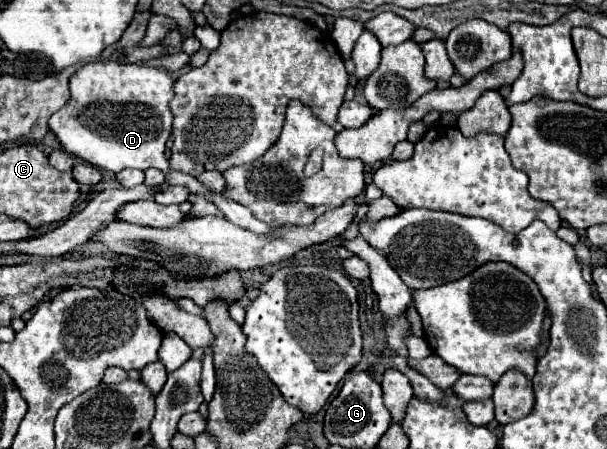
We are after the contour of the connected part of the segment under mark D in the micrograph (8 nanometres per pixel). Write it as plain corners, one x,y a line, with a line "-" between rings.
106,59
86,63
70,77
70,99
50,117
48,127
56,135
64,151
102,171
118,173
126,167
142,171
148,167
156,167
164,171
164,175
168,175
168,159
164,157
164,151
172,129
172,113
168,105
174,97
174,81
176,79
172,71
148,65
146,61
124,63
118,59

